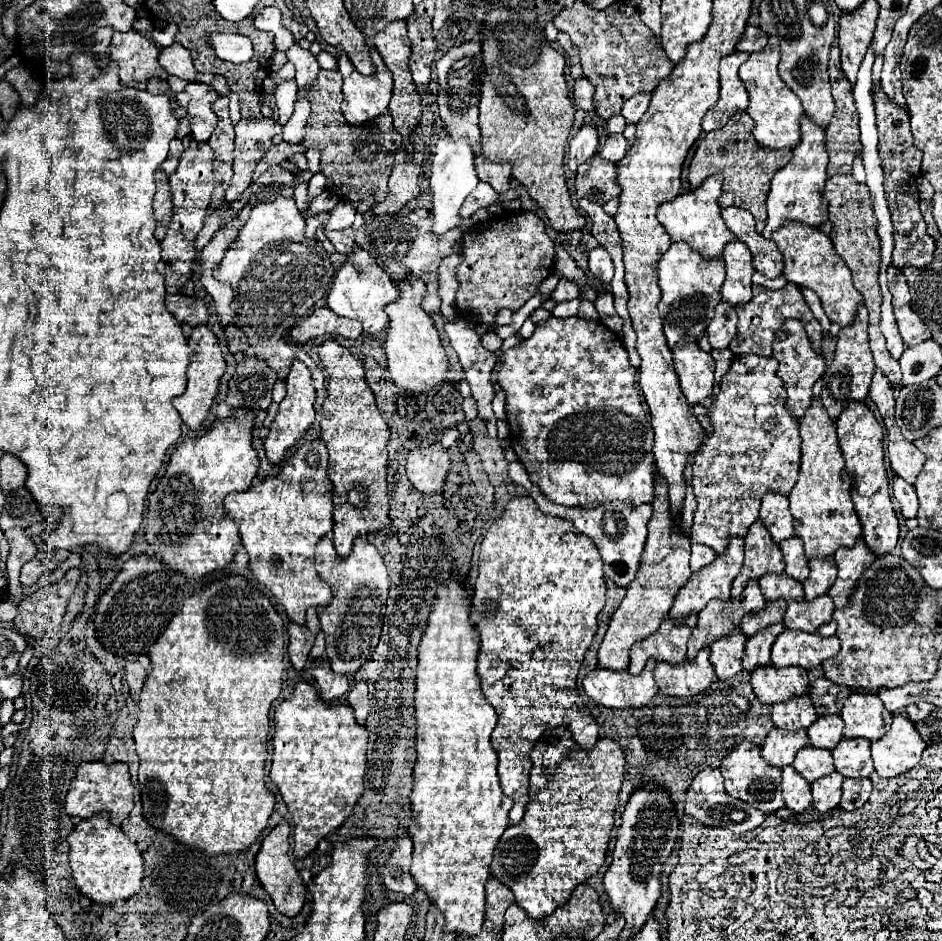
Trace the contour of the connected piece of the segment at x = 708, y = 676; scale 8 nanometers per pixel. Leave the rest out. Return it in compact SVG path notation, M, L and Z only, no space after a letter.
M702 649L694 661L686 661L680 665L658 663L654 669L654 679L658 691L668 697L690 699L708 689L714 681L714 667L708 661L710 649Z

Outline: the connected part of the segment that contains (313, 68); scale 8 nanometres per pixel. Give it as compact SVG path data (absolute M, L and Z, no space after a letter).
M294 43L286 51L286 57L296 67L296 83L300 87L300 91L304 91L306 87L312 87L318 77L318 71L320 71L316 55L312 55L310 51L304 51L302 47L298 47L298 43Z

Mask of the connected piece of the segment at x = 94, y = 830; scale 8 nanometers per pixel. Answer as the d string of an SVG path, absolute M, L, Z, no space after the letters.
M96 813L90 819L82 819L68 835L68 857L72 867L74 885L82 895L94 903L114 903L136 895L142 887L142 853L124 831L110 823L106 813Z

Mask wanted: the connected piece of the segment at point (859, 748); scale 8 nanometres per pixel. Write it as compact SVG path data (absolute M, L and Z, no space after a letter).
M842 739L832 749L834 767L844 777L870 777L874 771L868 739Z

